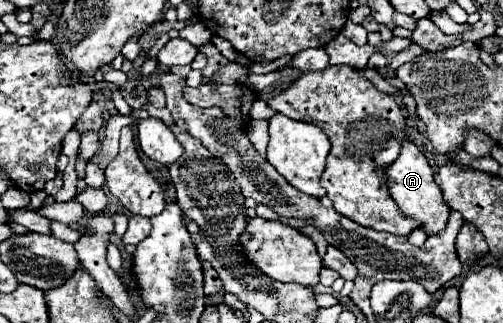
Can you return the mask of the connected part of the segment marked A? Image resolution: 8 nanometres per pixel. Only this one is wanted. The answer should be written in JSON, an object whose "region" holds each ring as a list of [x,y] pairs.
{"region":[[[405,140],[399,158],[385,172],[389,174],[389,192],[393,200],[397,202],[401,214],[407,218],[415,218],[427,236],[443,232],[447,226],[447,218],[449,218],[449,206],[443,202],[441,190],[433,178],[435,172],[429,166],[427,158],[421,154],[421,150],[413,142]]]}

